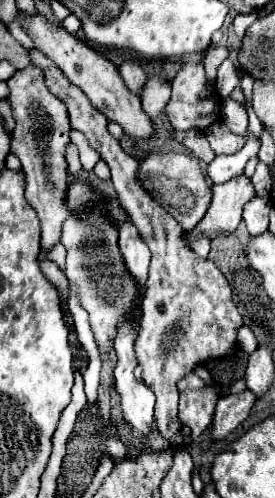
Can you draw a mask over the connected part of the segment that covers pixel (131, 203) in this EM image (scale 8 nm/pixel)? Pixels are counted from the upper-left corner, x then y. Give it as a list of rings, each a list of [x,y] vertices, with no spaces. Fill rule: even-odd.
[[[28,50],[28,58],[42,68],[48,90],[64,100],[72,128],[84,132],[90,146],[102,156],[102,160],[106,160],[120,204],[132,216],[132,222],[152,250],[148,290],[142,304],[140,336],[136,338],[136,360],[142,368],[144,384],[148,384],[148,388],[156,394],[154,416],[160,434],[176,444],[182,444],[182,426],[178,422],[178,380],[210,360],[234,358],[238,354],[238,328],[244,326],[244,320],[232,300],[232,288],[212,260],[194,254],[186,242],[186,230],[180,228],[180,224],[176,224],[176,220],[172,220],[172,216],[168,216],[160,204],[156,204],[156,198],[150,196],[150,192],[146,192],[138,178],[138,160],[124,154],[118,140],[110,136],[106,118],[92,106],[84,92],[70,84],[54,62],[42,52]]]

